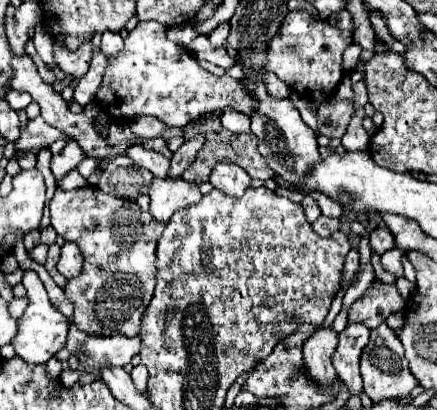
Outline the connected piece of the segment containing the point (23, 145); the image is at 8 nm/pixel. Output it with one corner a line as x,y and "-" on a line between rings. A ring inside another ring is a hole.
36,117
34,121
28,121
26,129
22,131
20,139
16,141
16,151
38,151
40,147
50,147
54,141
70,141
70,137
66,137
66,133
62,133
60,129
54,129
52,125
46,125
46,121
42,121
42,117

